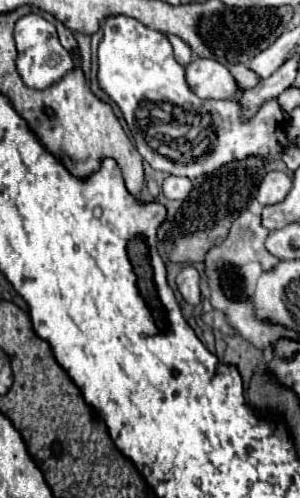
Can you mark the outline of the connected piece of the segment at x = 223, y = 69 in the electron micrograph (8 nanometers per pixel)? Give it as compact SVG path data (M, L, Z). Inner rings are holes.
M196 59L190 63L186 67L186 81L202 99L230 99L240 91L230 69L214 59Z

